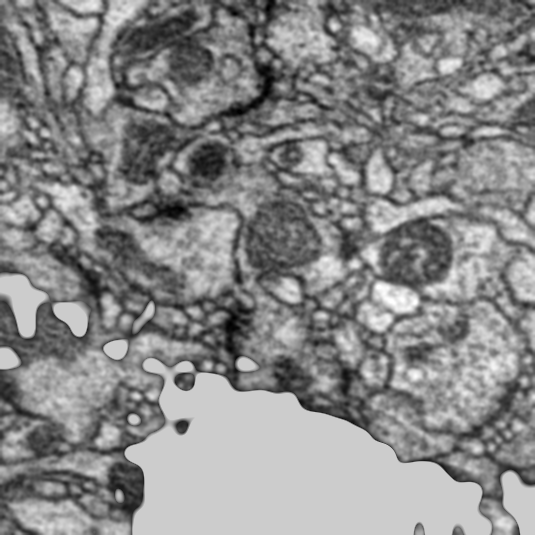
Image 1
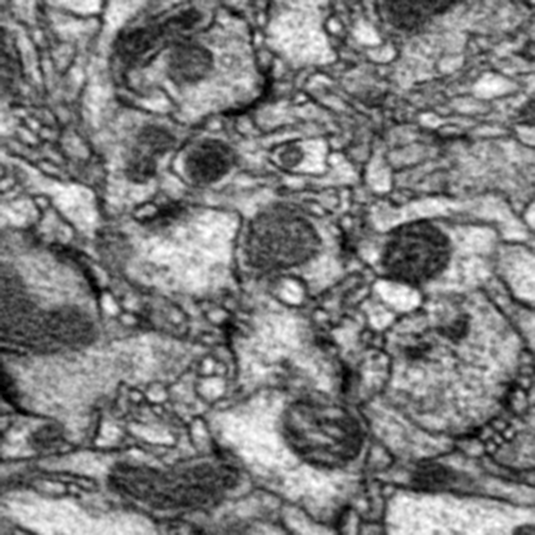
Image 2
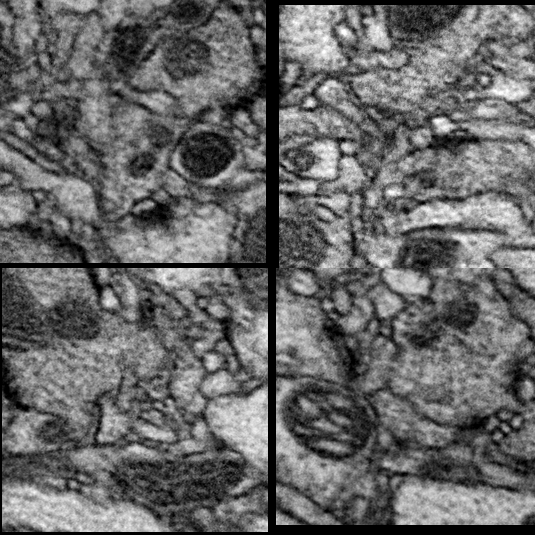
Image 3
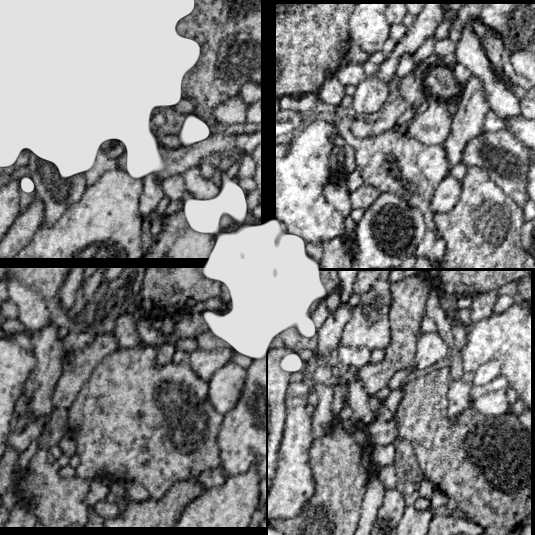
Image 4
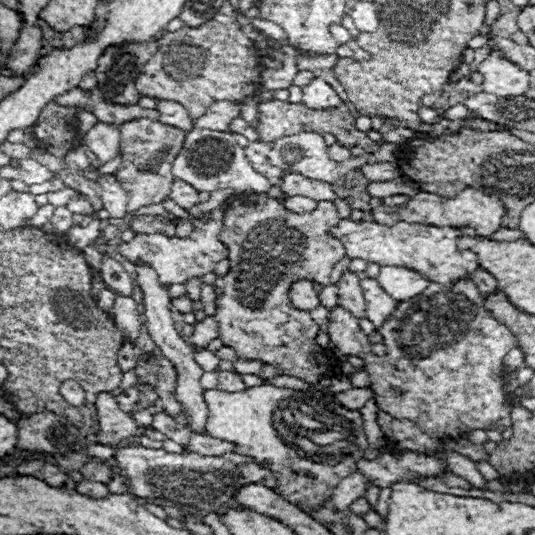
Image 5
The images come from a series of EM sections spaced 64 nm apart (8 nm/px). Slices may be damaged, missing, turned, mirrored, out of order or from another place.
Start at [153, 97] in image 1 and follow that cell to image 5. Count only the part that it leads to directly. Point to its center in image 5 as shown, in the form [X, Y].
[173, 114]

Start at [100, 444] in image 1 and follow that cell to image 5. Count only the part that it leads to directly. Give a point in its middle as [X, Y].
[114, 425]

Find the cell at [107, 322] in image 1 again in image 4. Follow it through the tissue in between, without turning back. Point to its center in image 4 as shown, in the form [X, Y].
[249, 92]

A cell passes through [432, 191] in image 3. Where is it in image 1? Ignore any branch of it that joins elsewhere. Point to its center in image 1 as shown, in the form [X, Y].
[443, 177]

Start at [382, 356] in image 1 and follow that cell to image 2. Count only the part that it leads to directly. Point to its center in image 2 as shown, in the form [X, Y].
[374, 364]

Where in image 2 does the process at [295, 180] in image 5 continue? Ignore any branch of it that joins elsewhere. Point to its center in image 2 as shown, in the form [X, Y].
[328, 199]

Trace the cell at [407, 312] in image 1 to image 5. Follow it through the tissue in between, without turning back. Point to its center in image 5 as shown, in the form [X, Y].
[400, 284]

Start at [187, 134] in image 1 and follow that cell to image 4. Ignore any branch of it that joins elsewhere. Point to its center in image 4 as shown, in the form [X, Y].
[392, 163]

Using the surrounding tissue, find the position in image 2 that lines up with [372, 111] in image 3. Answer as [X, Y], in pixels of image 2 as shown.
[361, 106]

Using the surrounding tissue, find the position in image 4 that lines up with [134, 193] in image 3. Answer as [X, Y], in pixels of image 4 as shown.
[364, 152]

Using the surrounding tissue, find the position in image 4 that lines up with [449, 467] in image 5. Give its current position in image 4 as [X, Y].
[41, 409]

